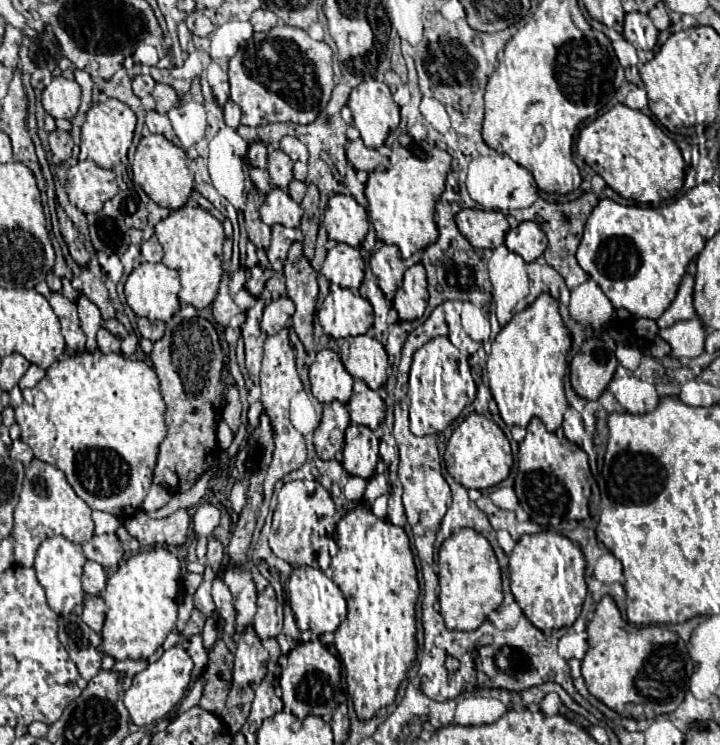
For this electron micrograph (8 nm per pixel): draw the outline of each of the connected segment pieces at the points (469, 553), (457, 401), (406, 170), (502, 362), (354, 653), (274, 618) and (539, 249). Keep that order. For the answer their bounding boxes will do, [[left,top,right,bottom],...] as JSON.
[[439,529,503,631],[409,337,477,435],[364,135,451,259],[487,295,571,431],[331,501,419,719],[255,587,283,639],[505,221,547,263]]

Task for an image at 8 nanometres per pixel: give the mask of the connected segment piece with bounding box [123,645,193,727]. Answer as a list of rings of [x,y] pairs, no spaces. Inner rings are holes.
[[[175,645],[175,647],[167,649],[159,661],[147,665],[145,671],[137,673],[133,677],[133,685],[123,695],[123,703],[129,711],[131,721],[139,727],[147,727],[147,725],[163,719],[181,701],[181,697],[185,697],[189,681],[191,681],[191,669],[193,669],[193,661],[191,661],[189,653],[183,647]]]

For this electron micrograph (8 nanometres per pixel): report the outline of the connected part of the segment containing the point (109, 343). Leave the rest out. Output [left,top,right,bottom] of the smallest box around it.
[97,327,121,353]

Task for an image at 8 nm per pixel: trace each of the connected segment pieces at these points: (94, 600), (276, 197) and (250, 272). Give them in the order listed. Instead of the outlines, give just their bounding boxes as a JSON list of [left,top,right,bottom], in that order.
[[81,597,107,633],[261,189,303,227],[247,267,273,297]]

